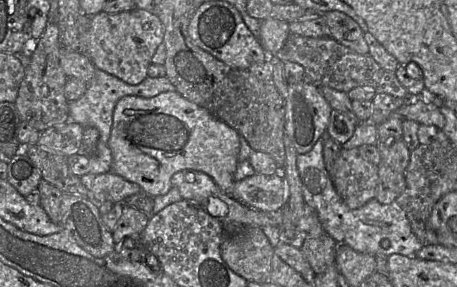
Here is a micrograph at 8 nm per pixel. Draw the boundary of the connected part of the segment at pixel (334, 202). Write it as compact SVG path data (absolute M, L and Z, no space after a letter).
M324 133L309 152L298 154L297 156L297 168L302 182L305 204L308 208L315 211L325 233L330 235L338 244L346 244L358 252L374 257L387 257L388 259L392 254L416 256L417 252L423 248L423 244L413 233L405 212L399 206L395 203L381 204L376 198L373 198L362 207L352 210L339 196L330 179L323 157L324 143L328 137L328 133Z

